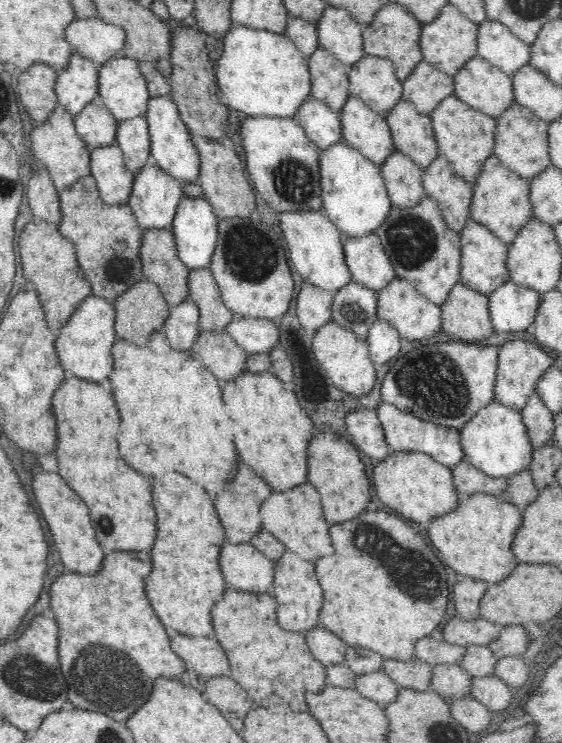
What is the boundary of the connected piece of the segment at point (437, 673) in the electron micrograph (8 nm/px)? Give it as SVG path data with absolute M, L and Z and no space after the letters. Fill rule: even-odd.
M436 664L432 668L429 686L443 698L465 698L471 696L471 677L460 664Z

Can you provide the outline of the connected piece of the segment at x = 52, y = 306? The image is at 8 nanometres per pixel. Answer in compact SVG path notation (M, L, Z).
M40 222L40 226L28 223L23 228L18 246L24 277L35 286L48 326L52 330L62 328L79 302L93 295L90 281L80 269L75 255L75 245L59 235L57 225Z

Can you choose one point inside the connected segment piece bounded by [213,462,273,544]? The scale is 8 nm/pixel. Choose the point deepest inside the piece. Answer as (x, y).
(238, 507)

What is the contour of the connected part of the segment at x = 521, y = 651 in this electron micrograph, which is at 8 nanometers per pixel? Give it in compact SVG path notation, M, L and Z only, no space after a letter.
M506 624L500 626L500 634L496 640L488 644L488 648L499 658L504 656L524 656L530 646L528 632L523 626Z

